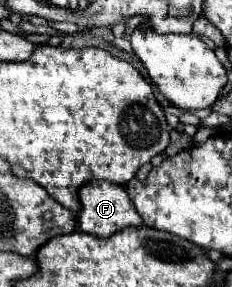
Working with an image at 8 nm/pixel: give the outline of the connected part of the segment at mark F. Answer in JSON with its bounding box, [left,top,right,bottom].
[77,180,141,238]

